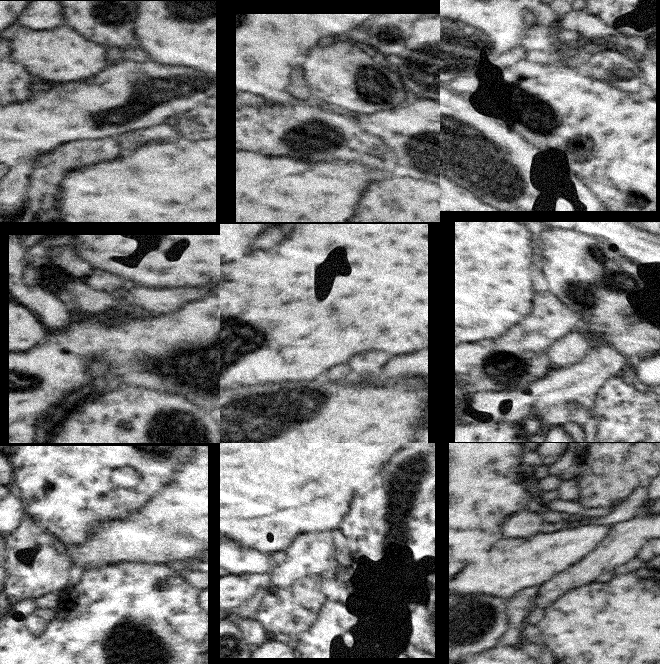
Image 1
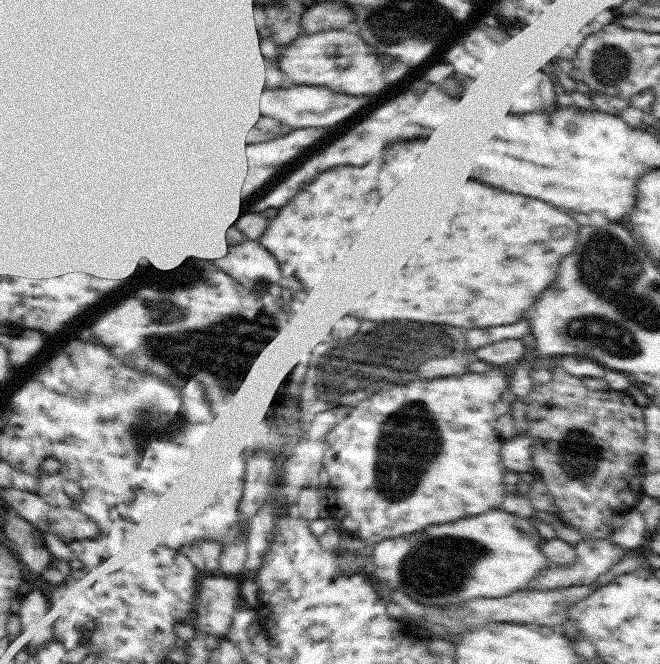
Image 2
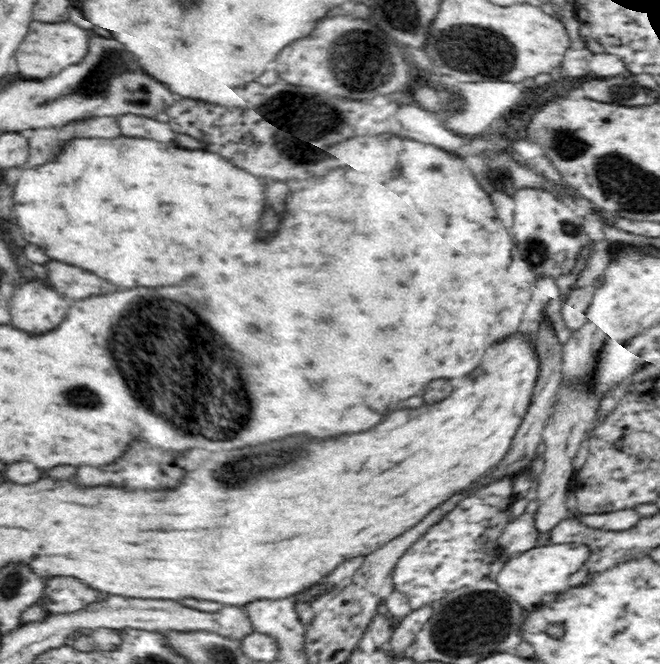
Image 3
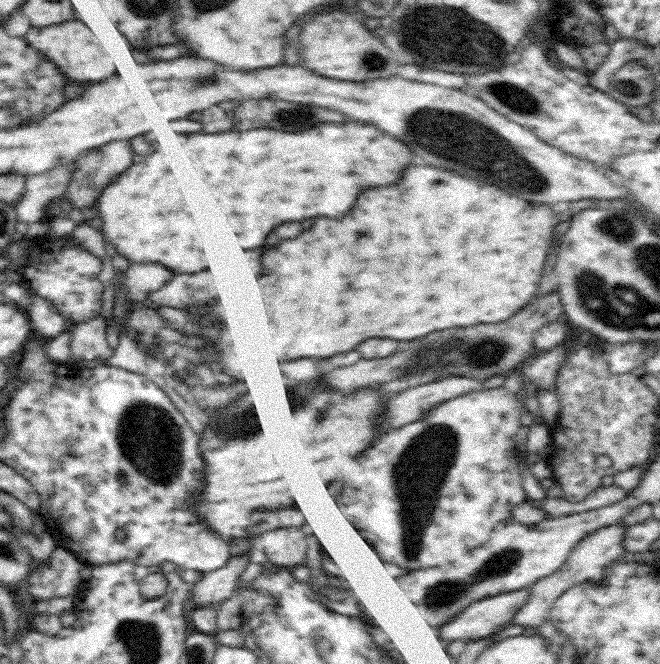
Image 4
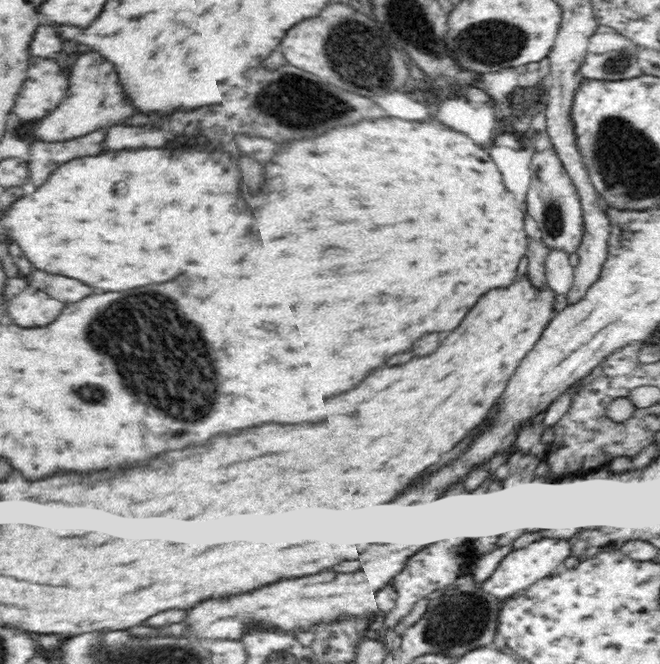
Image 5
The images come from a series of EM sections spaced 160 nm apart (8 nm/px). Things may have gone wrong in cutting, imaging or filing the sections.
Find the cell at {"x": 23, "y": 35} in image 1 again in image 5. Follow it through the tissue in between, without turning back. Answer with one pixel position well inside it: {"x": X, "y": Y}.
{"x": 45, "y": 89}

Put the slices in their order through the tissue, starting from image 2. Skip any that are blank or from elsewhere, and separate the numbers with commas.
2, 4, 1, 3, 5

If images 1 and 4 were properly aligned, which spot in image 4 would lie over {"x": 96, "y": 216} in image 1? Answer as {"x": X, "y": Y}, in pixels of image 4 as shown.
{"x": 106, "y": 221}

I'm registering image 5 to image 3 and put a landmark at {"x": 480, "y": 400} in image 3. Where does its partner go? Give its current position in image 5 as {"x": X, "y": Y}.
{"x": 461, "y": 355}

